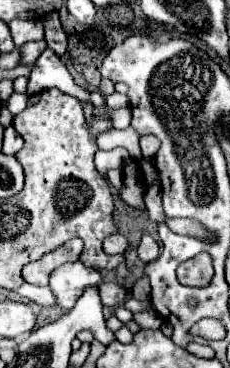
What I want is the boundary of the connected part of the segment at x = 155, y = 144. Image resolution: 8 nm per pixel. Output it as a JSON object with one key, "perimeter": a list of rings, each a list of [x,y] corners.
{"perimeter":[[[143,135],[143,137],[141,137],[141,151],[143,151],[143,157],[155,155],[155,153],[159,151],[159,147],[161,147],[161,143],[159,143],[159,139],[157,139],[155,135]]]}

